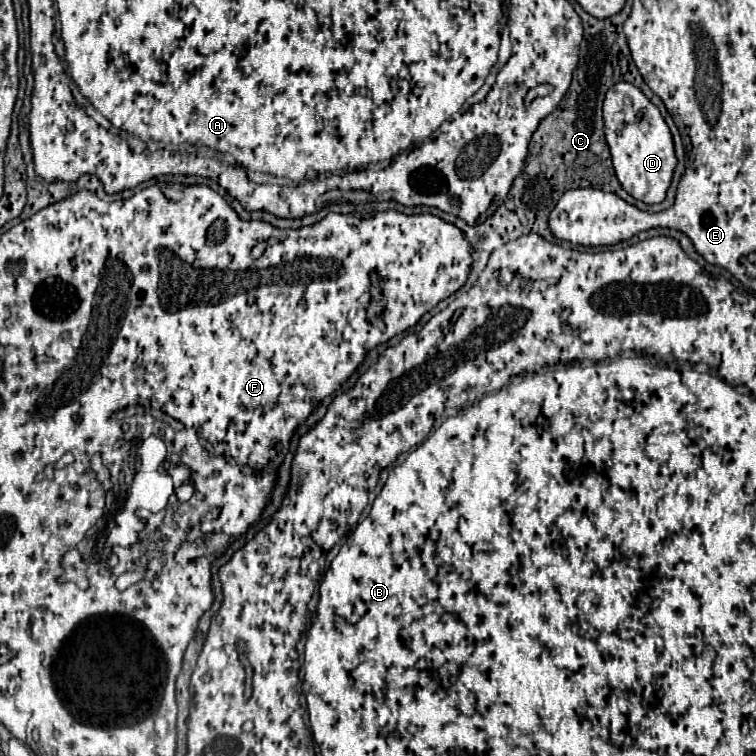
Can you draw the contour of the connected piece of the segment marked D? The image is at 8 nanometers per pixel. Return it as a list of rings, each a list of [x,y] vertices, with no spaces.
[[[615,83],[603,103],[605,137],[613,157],[613,169],[621,187],[637,201],[647,205],[661,203],[665,199],[667,187],[671,185],[673,169],[677,165],[673,139],[667,123],[663,121],[659,109],[631,83]]]

